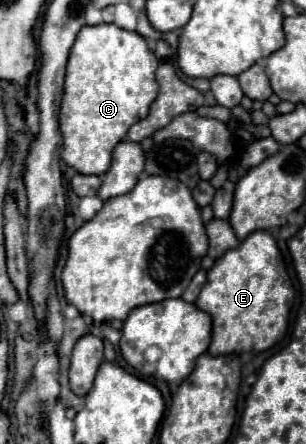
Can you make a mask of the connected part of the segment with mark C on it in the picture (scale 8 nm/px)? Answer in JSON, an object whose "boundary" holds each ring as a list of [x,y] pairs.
{"boundary":[[[116,24],[84,26],[70,50],[66,66],[64,96],[60,104],[60,158],[80,174],[102,176],[112,158],[112,150],[124,140],[128,128],[148,116],[148,108],[158,94],[154,78],[158,60],[138,32],[128,32]]]}

